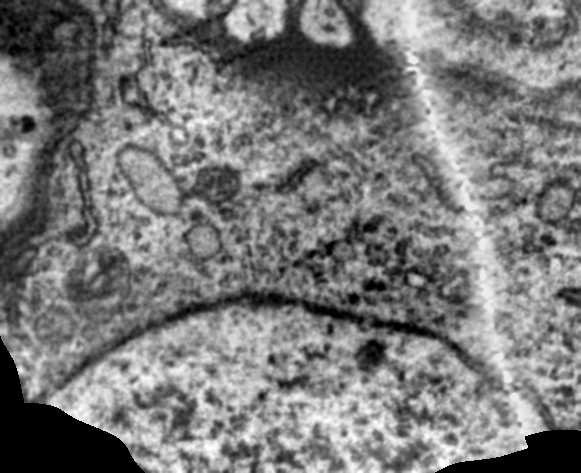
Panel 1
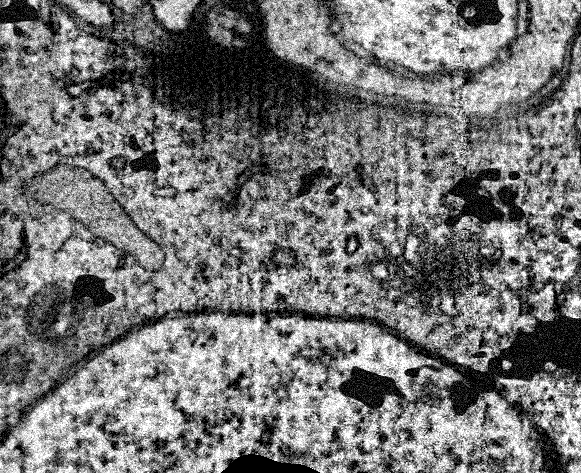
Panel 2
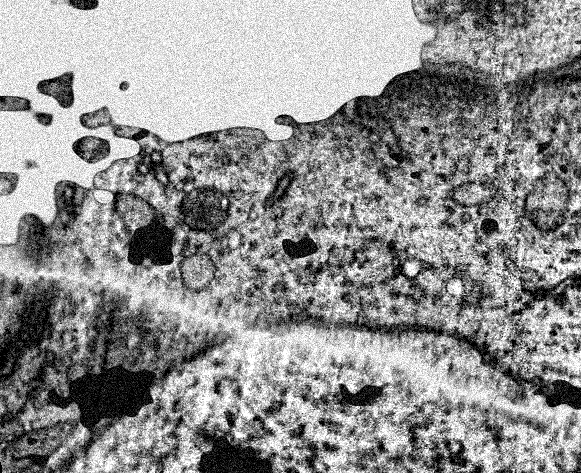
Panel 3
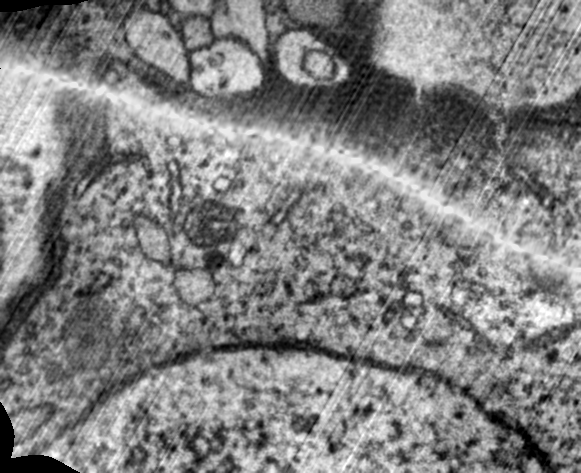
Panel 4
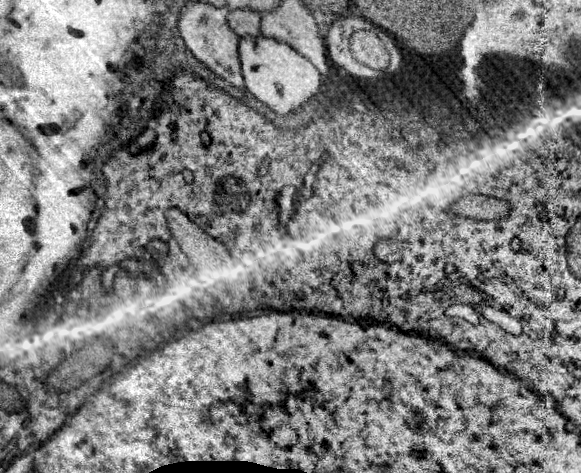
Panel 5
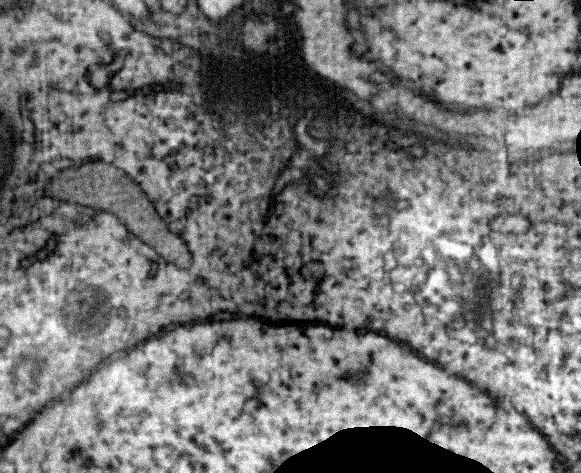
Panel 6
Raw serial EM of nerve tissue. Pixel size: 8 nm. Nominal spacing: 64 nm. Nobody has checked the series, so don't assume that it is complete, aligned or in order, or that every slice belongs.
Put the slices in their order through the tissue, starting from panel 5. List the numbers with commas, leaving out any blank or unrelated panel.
5, 4, 3, 1, 2, 6

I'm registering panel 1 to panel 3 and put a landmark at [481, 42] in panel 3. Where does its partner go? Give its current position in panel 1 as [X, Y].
[511, 37]

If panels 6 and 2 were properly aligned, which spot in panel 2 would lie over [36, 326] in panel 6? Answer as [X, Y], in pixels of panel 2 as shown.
[7, 329]

